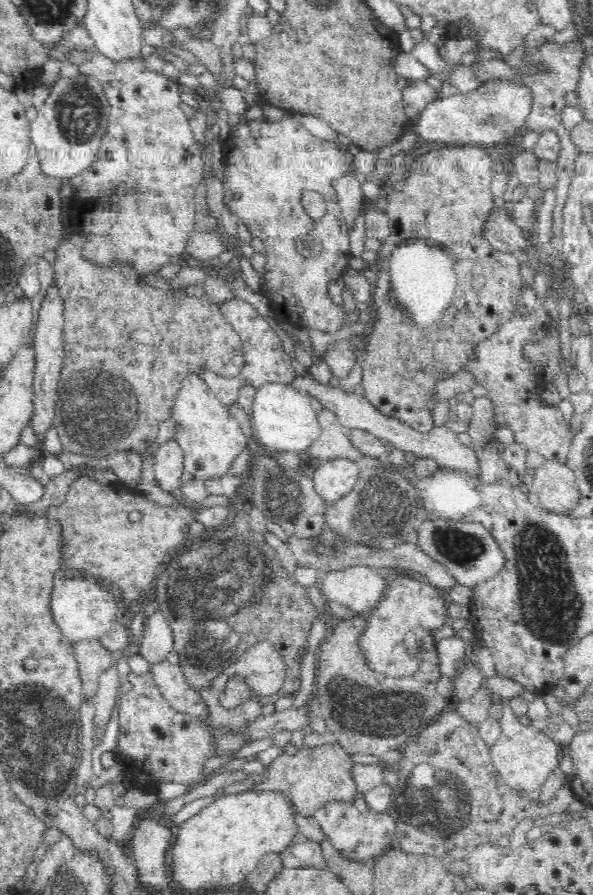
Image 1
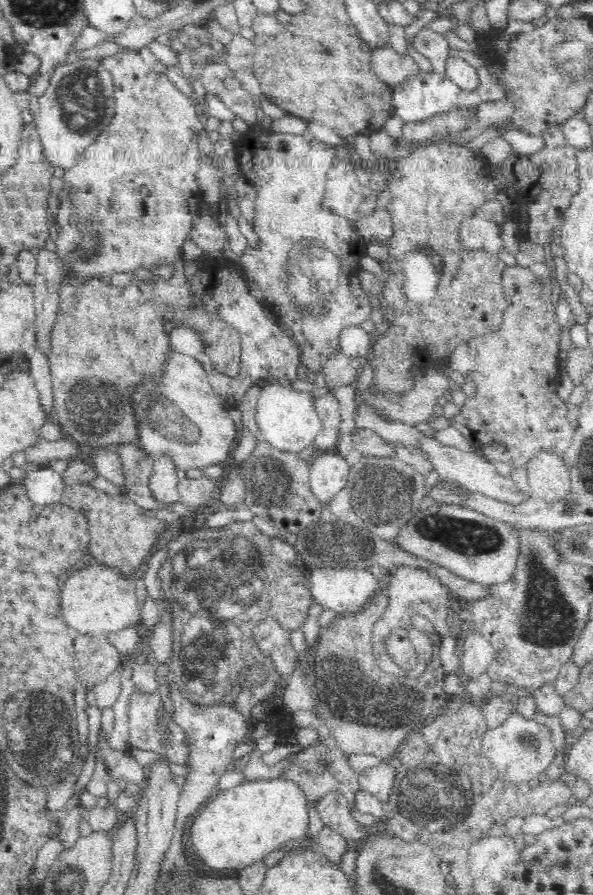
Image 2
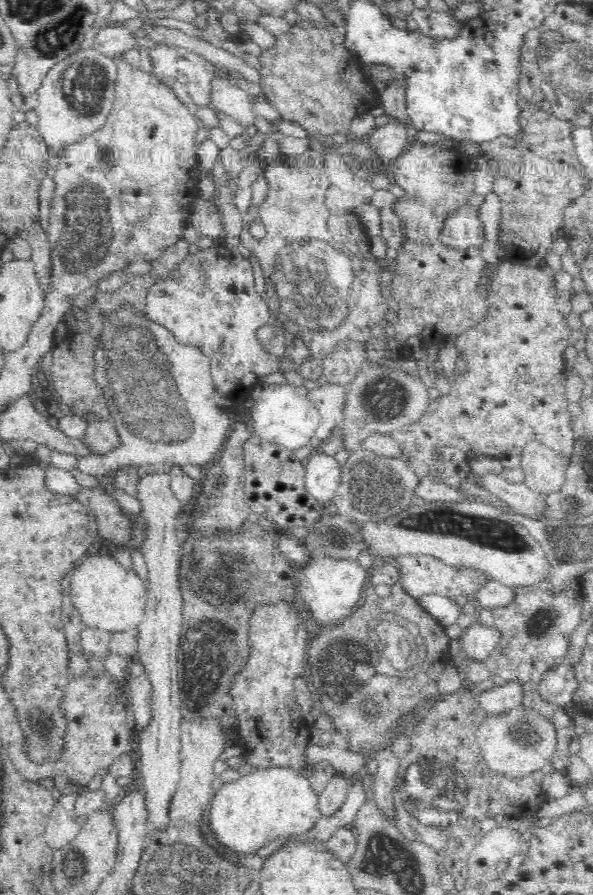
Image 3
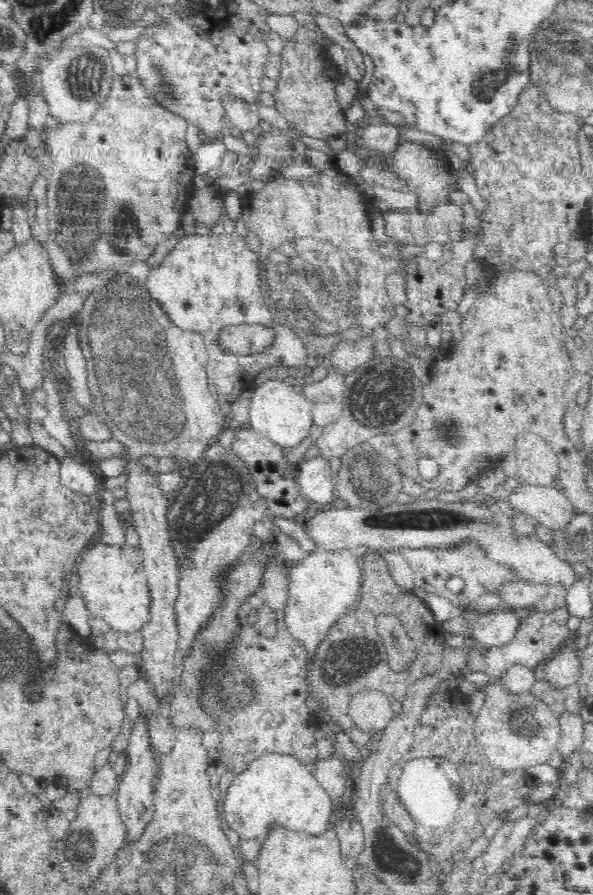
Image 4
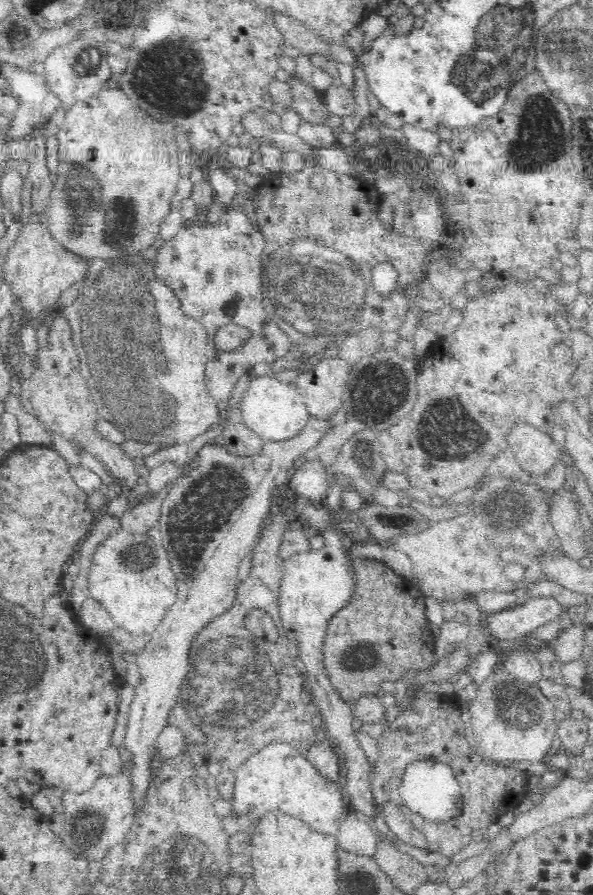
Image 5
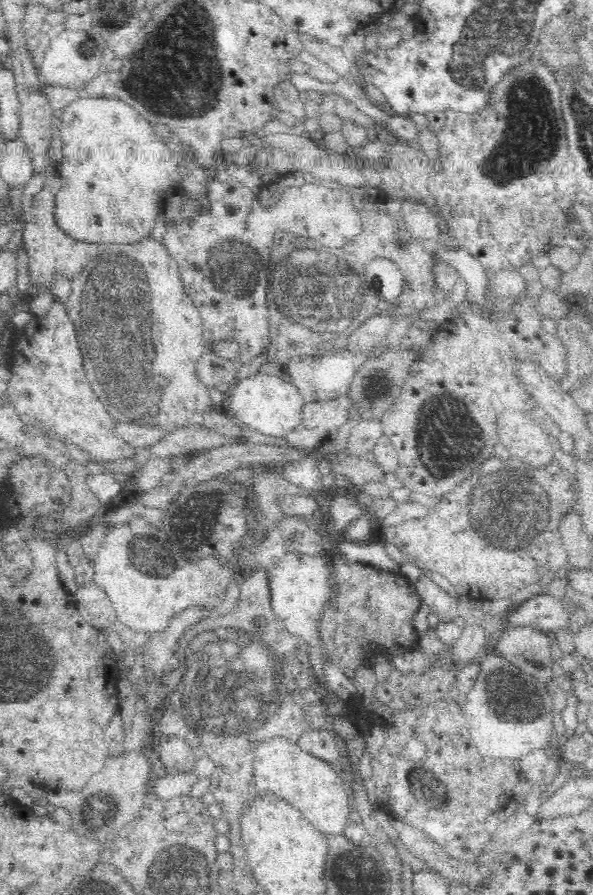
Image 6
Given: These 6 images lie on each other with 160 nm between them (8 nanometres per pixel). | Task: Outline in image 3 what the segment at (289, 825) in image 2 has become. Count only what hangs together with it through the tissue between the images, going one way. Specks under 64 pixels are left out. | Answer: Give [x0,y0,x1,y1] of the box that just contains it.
[208,766,323,856]

